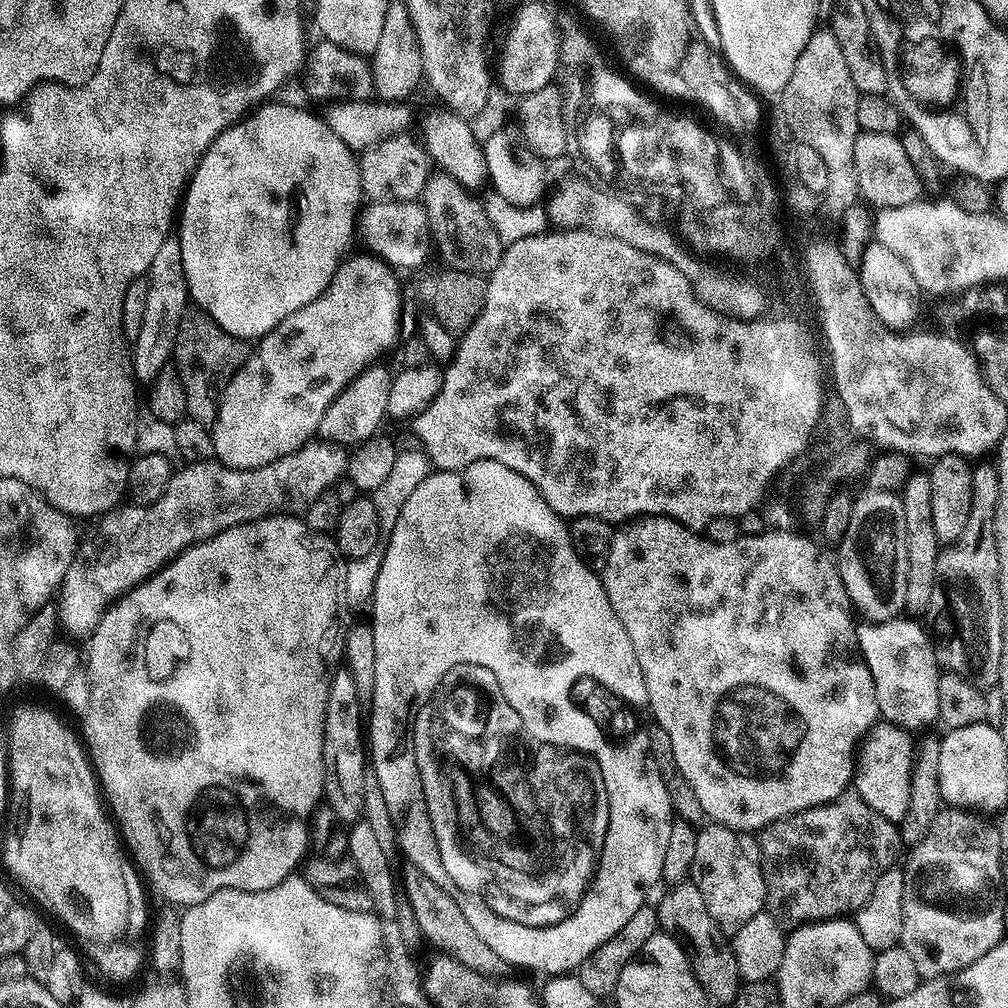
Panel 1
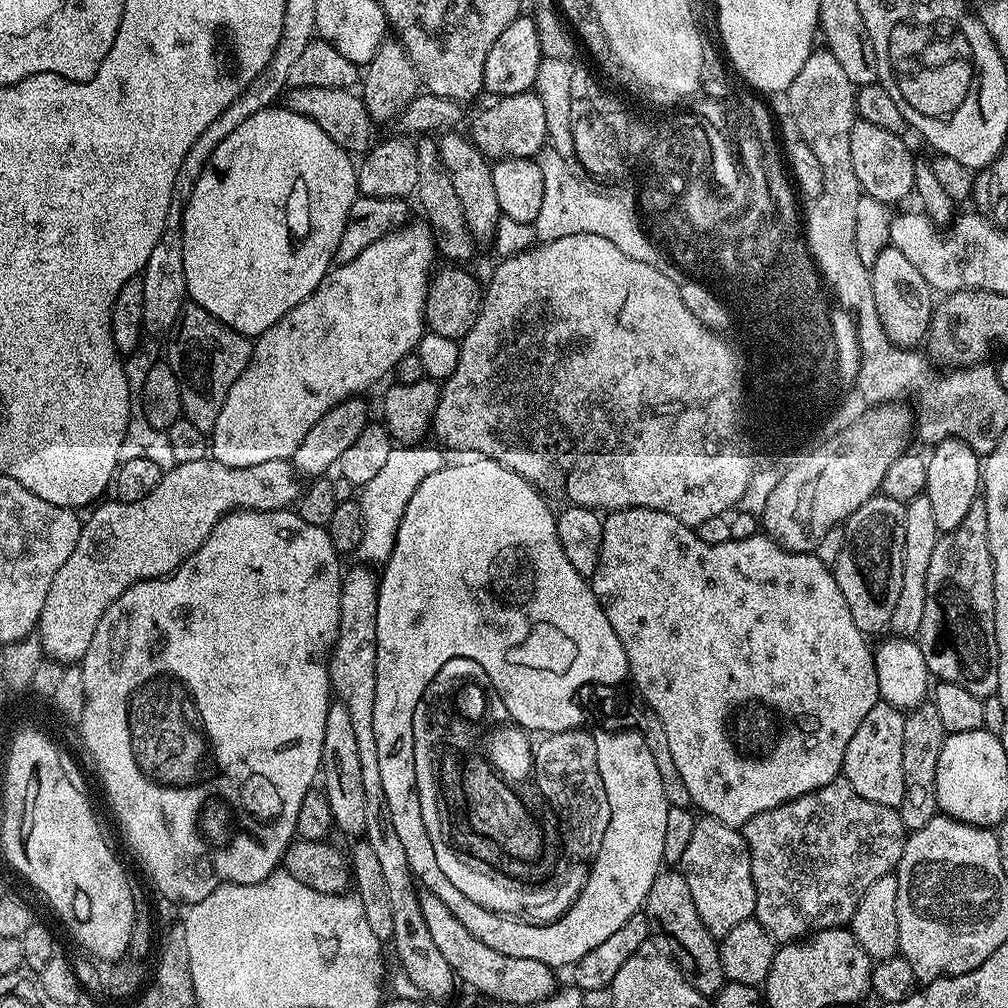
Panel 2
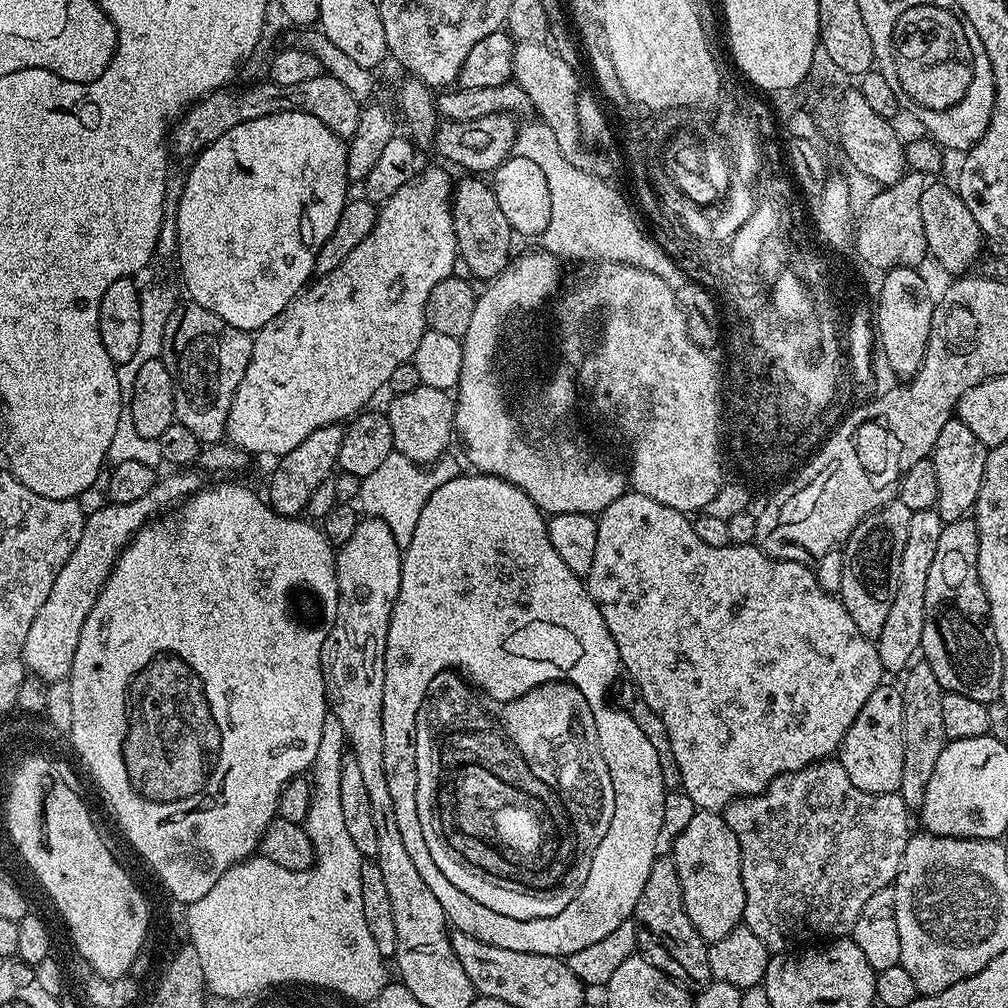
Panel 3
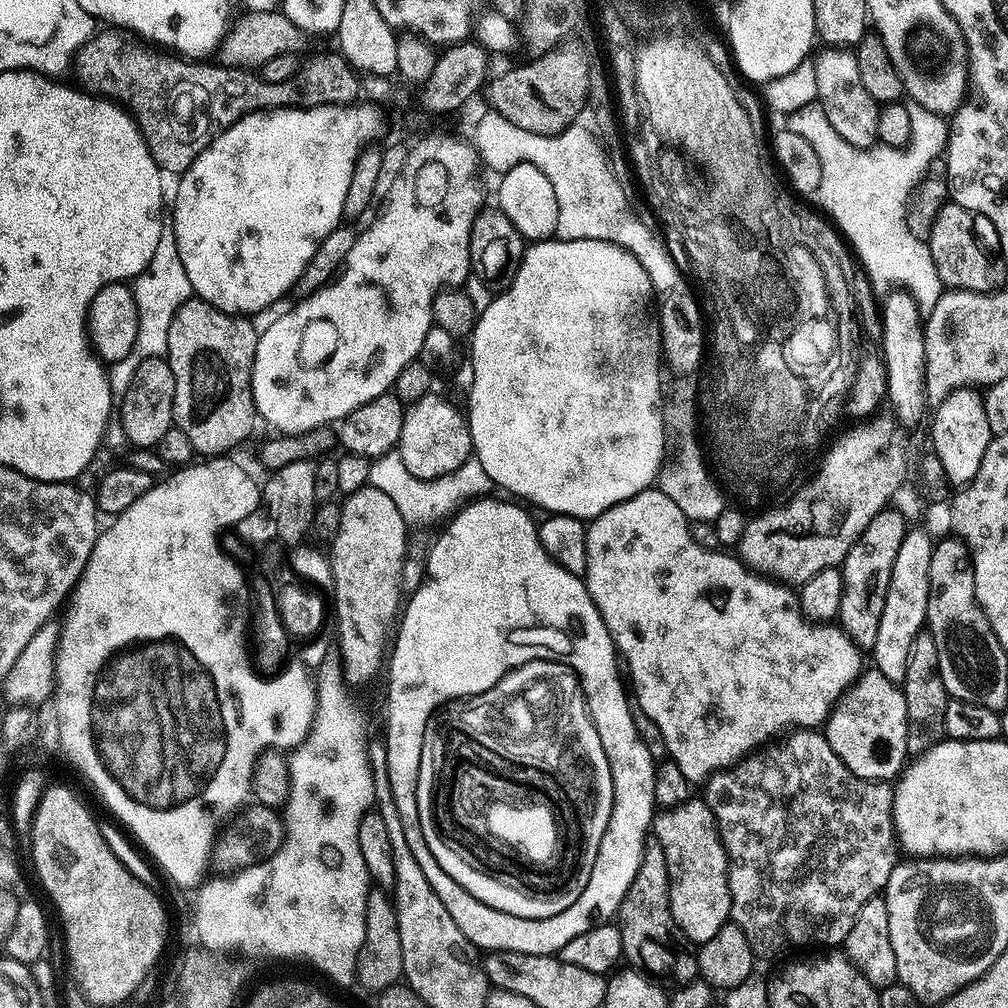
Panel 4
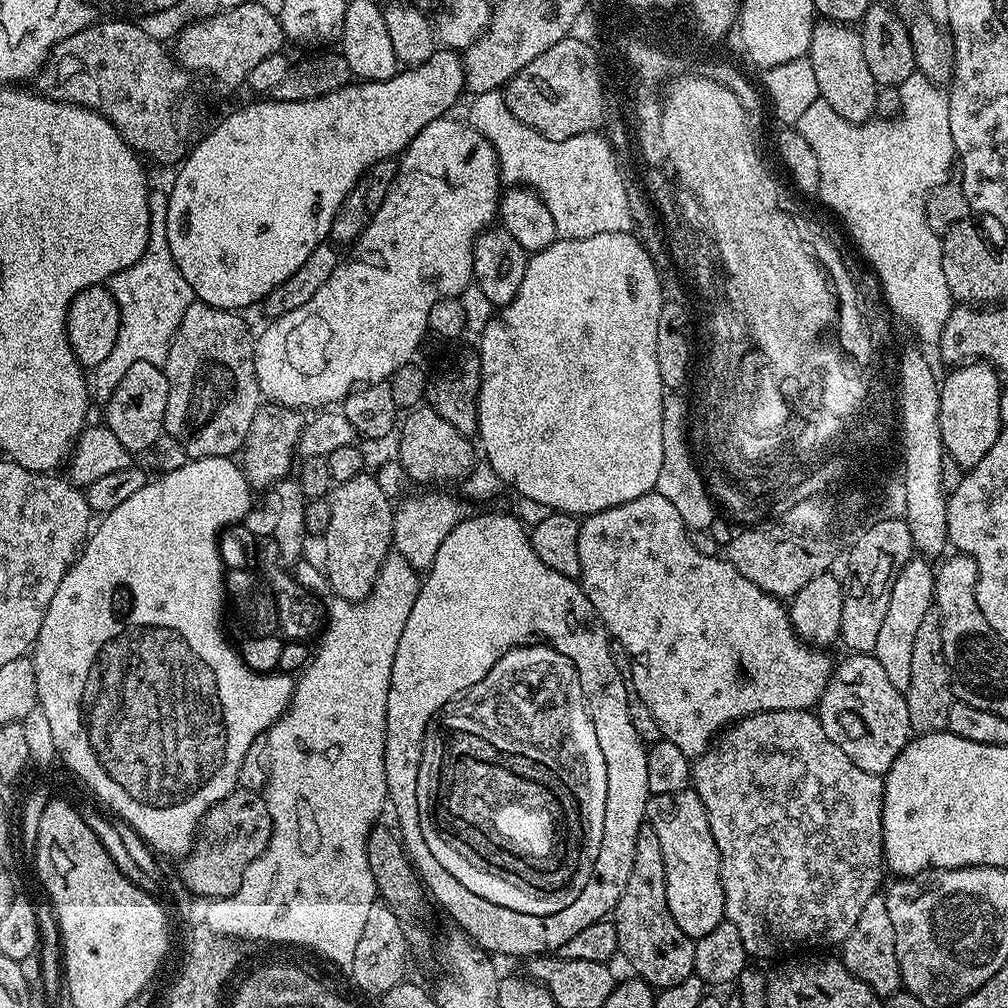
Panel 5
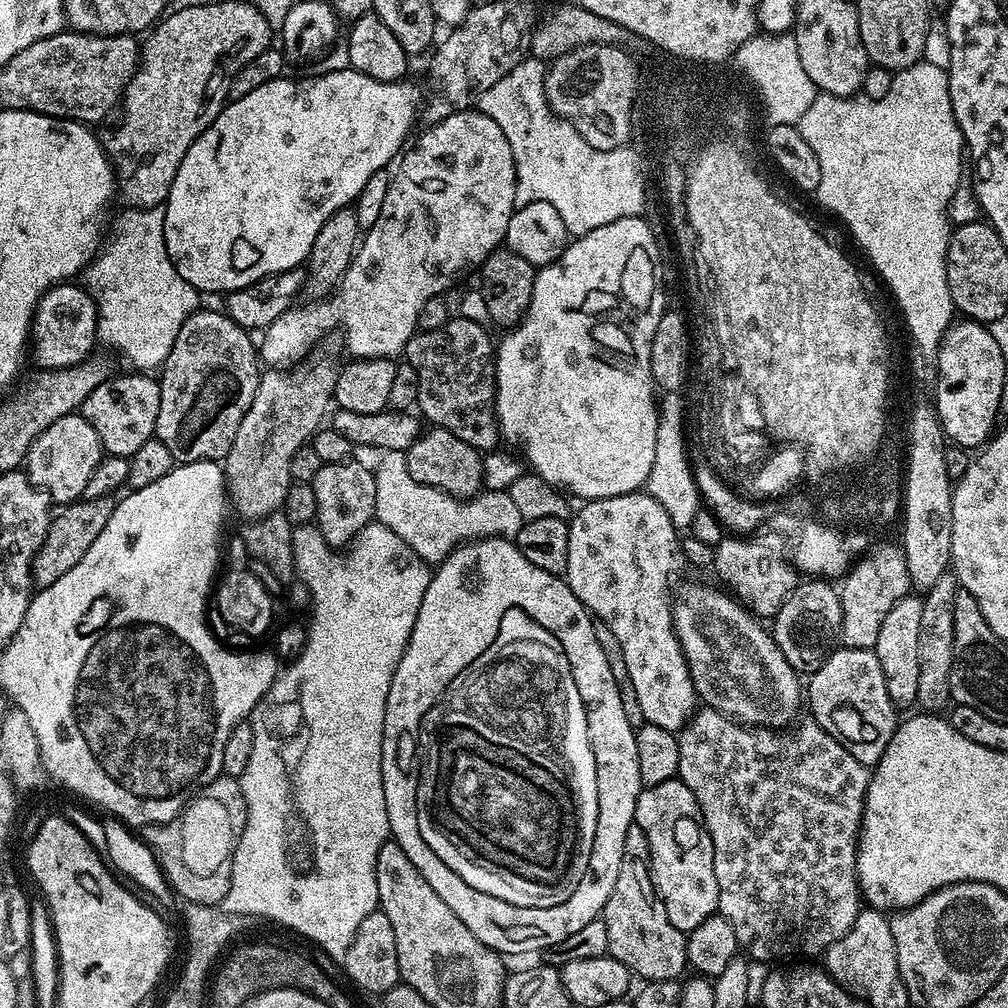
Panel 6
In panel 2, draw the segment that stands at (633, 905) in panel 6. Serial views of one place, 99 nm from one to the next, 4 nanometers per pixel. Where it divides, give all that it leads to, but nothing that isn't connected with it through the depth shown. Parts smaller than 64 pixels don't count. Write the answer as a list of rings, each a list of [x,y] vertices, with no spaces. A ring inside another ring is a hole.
[[[662,870],[654,878],[654,886],[650,886],[650,894],[644,899],[643,911],[668,935],[672,943],[671,955],[688,977],[689,982],[700,992],[701,996],[715,998],[724,989],[726,977],[722,970],[720,945],[717,937],[702,926],[702,918],[698,918],[698,909],[694,907],[694,898],[690,898],[690,886],[686,886],[686,878],[679,870]]]

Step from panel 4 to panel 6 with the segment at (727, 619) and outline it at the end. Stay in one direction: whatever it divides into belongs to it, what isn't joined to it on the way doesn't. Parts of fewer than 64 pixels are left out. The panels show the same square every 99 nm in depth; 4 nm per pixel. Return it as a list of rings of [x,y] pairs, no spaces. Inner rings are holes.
[[[647,490],[589,500],[579,507],[568,525],[570,554],[566,554],[564,576],[570,590],[574,590],[593,617],[606,625],[614,638],[618,638],[618,646],[622,646],[622,658],[626,658],[626,670],[630,670],[630,682],[634,682],[634,694],[638,694],[638,706],[642,706],[645,721],[662,726],[662,730],[679,733],[698,708],[696,687],[672,625],[674,585],[681,579],[680,571],[686,568],[684,552],[680,548],[681,533],[674,526],[670,514],[662,510]]]

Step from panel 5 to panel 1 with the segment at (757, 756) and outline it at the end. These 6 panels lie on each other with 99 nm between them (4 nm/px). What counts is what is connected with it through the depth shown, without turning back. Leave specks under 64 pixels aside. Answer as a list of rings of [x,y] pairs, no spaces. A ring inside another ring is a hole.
[[[854,790],[843,792],[828,804],[814,806],[766,826],[758,839],[760,857],[764,859],[764,877],[768,883],[766,908],[781,922],[815,922],[855,914],[866,898],[870,898],[874,882],[878,882],[880,875],[897,863],[896,855],[902,851],[899,827],[882,818],[882,814],[870,810]]]

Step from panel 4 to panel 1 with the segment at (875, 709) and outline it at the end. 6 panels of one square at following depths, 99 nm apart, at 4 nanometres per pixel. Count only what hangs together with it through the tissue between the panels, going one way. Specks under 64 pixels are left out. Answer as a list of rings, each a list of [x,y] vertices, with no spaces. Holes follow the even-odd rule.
[[[877,722],[868,735],[864,737],[858,750],[854,791],[860,795],[862,802],[870,806],[882,818],[898,822],[910,806],[910,778],[914,759],[914,740],[907,731],[901,730],[887,722]]]

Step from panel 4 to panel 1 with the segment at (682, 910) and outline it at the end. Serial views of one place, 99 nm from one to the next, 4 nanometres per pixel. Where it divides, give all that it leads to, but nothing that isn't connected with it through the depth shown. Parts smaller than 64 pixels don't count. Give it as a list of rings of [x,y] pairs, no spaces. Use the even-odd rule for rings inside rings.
[[[705,823],[697,831],[698,847],[694,849],[694,866],[690,882],[698,886],[702,898],[706,898],[706,906],[712,917],[718,922],[720,929],[726,934],[734,934],[754,918],[754,914],[765,911],[768,898],[768,883],[764,877],[764,859],[760,857],[760,842],[755,835],[747,832],[735,832],[721,824]]]

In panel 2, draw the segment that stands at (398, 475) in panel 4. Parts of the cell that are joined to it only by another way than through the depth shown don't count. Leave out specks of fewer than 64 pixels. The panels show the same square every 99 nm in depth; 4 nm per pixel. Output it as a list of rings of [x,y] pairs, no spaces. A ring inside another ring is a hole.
[[[397,445],[386,458],[386,463],[376,477],[361,487],[358,503],[362,510],[363,540],[357,548],[357,555],[362,556],[370,564],[383,564],[388,560],[396,545],[398,526],[401,525],[402,515],[415,490],[421,485],[423,478],[437,473],[446,466],[445,453],[439,447],[419,445]]]

